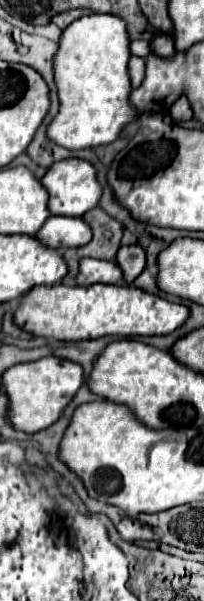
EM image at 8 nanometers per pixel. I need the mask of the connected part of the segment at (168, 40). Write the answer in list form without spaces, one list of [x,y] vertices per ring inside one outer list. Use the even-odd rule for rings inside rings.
[[[167,33],[155,37],[153,43],[151,43],[151,49],[153,49],[155,55],[161,55],[161,57],[173,57],[177,53],[175,43],[173,43],[173,37],[167,35]]]

